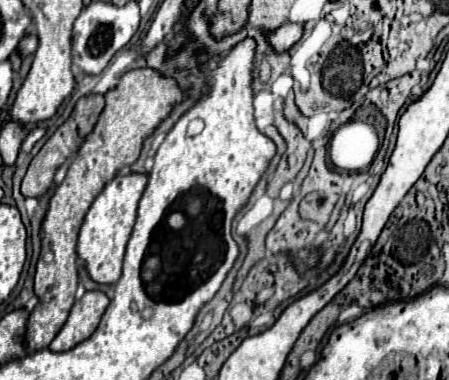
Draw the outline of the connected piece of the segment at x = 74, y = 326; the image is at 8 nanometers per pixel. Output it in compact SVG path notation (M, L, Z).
M86 291L80 301L74 303L64 327L56 335L56 339L50 343L50 351L68 351L76 347L78 343L86 341L98 327L106 307L108 297L100 291Z

